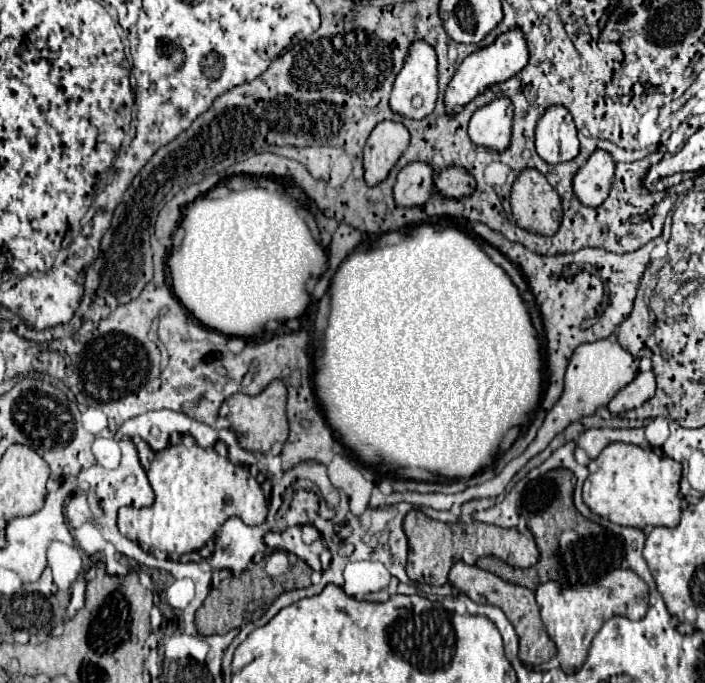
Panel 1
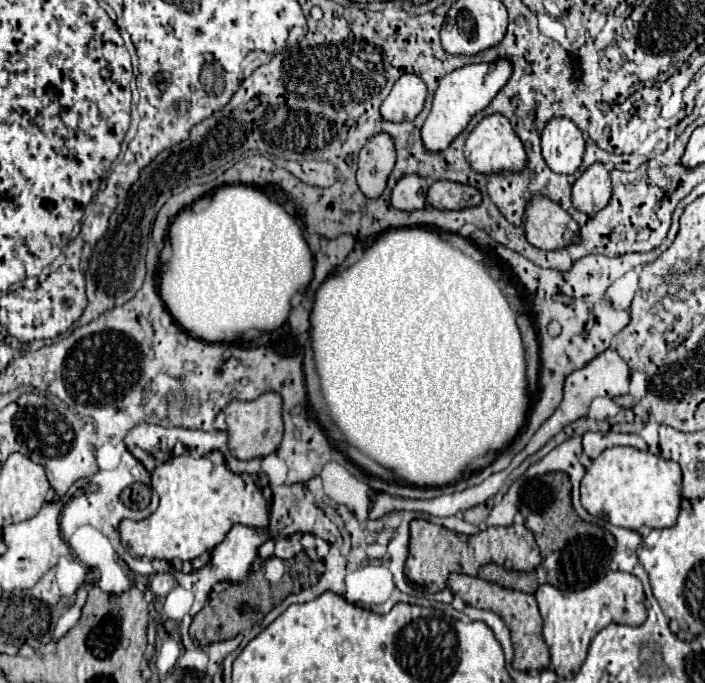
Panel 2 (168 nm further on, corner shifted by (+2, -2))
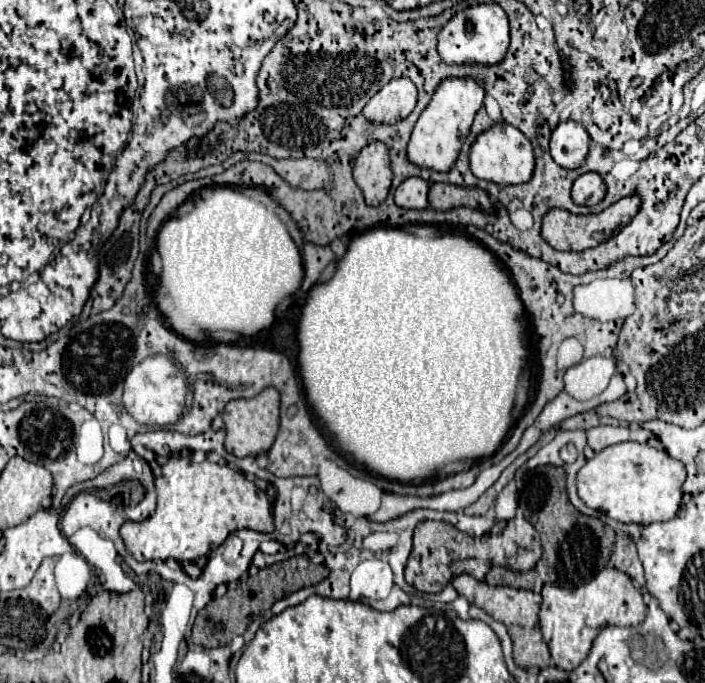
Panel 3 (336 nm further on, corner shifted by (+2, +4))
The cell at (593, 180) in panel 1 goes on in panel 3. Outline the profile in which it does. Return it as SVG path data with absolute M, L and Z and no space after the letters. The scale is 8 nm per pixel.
M587 172L573 182L571 198L579 206L595 206L597 202L603 200L605 192L607 192L607 186L603 178L597 172Z

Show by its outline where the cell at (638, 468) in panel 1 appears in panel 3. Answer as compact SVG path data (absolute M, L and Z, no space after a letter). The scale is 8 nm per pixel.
M621 442L607 446L585 462L577 474L577 492L589 508L603 512L617 522L635 522L647 526L651 522L675 518L681 506L683 482L685 466L671 458L665 450L639 442Z

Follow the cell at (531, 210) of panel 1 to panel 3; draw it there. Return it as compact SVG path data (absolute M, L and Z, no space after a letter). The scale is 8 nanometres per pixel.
M637 194L625 196L621 200L617 200L615 204L611 204L607 210L599 212L599 214L587 214L587 216L575 216L567 210L549 210L547 216L543 218L543 238L555 248L555 250L587 250L587 248L595 248L601 242L609 240L609 236L617 234L625 224L629 224L633 220L633 216L639 212L641 208L641 198Z

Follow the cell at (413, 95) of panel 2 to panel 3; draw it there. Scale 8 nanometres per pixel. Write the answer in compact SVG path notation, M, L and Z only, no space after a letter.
M395 78L365 104L363 116L373 124L397 124L411 114L415 102L415 84L409 78Z

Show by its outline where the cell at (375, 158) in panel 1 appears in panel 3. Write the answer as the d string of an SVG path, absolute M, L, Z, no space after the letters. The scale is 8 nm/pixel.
M371 142L365 146L355 162L353 178L363 190L365 202L369 206L379 206L391 188L391 166L387 148L381 142Z

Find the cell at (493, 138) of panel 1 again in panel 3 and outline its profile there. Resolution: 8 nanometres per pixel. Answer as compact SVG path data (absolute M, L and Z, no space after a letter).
M499 122L493 128L485 130L481 136L477 136L477 140L471 146L469 160L471 160L471 172L477 178L495 182L499 186L529 182L533 176L533 168L535 168L533 146L531 146L529 138L525 138L525 134L521 130L517 130L505 122Z

